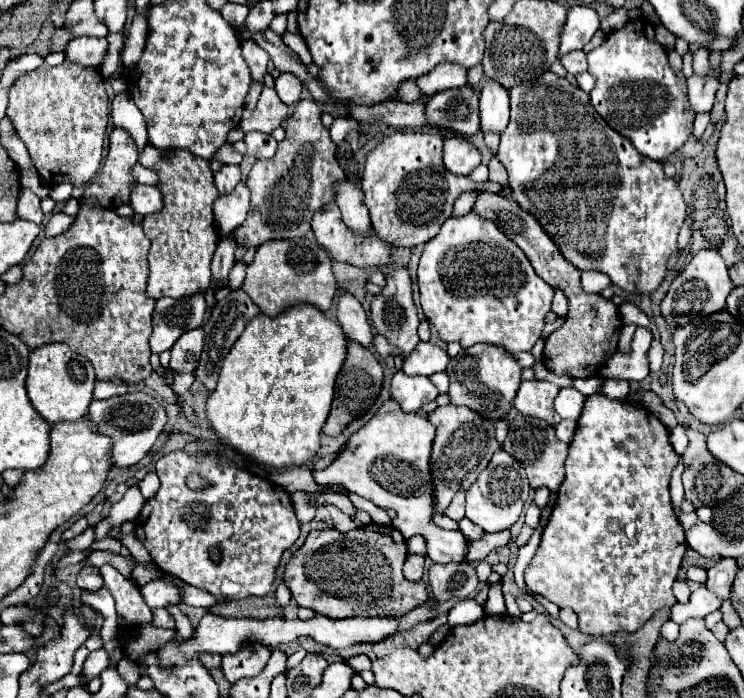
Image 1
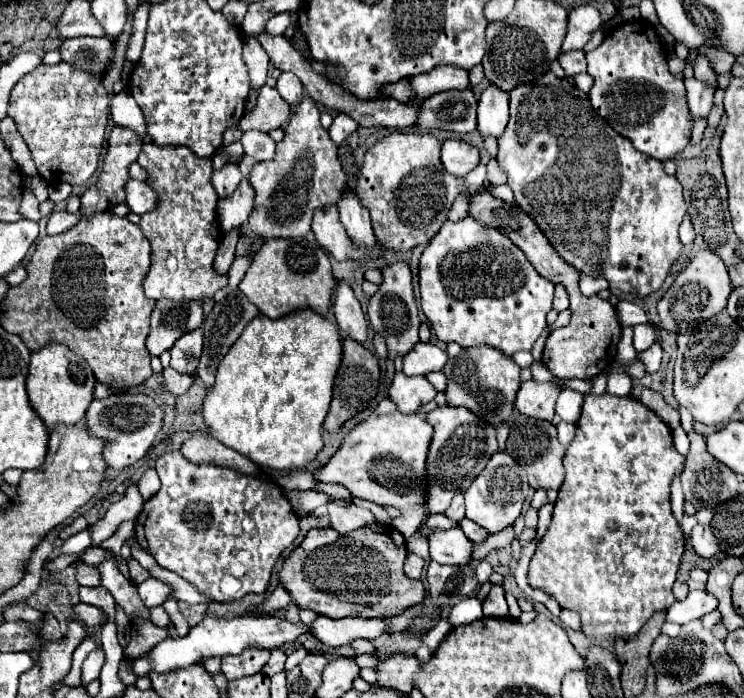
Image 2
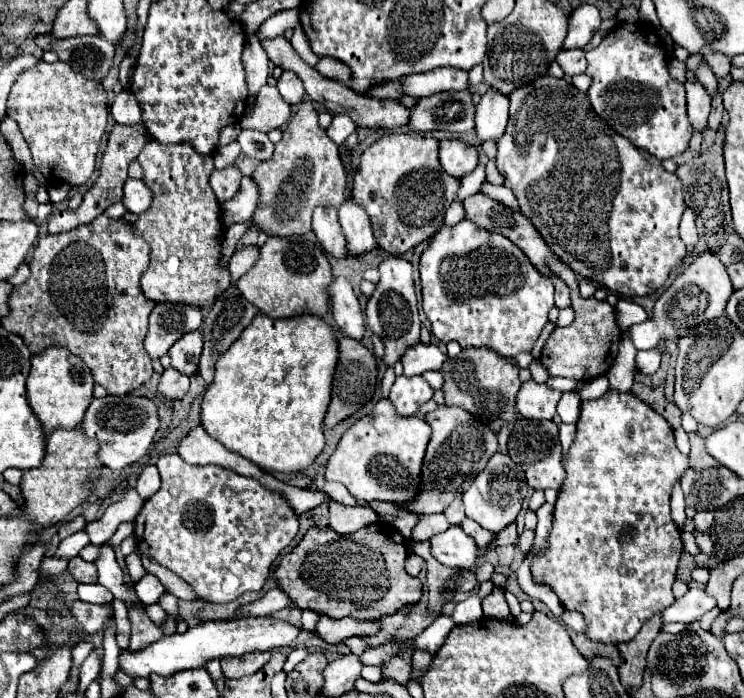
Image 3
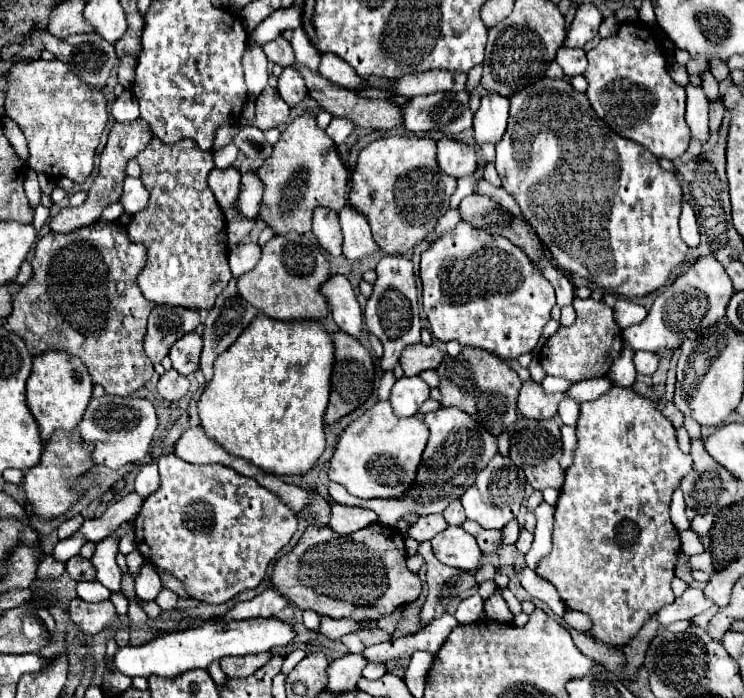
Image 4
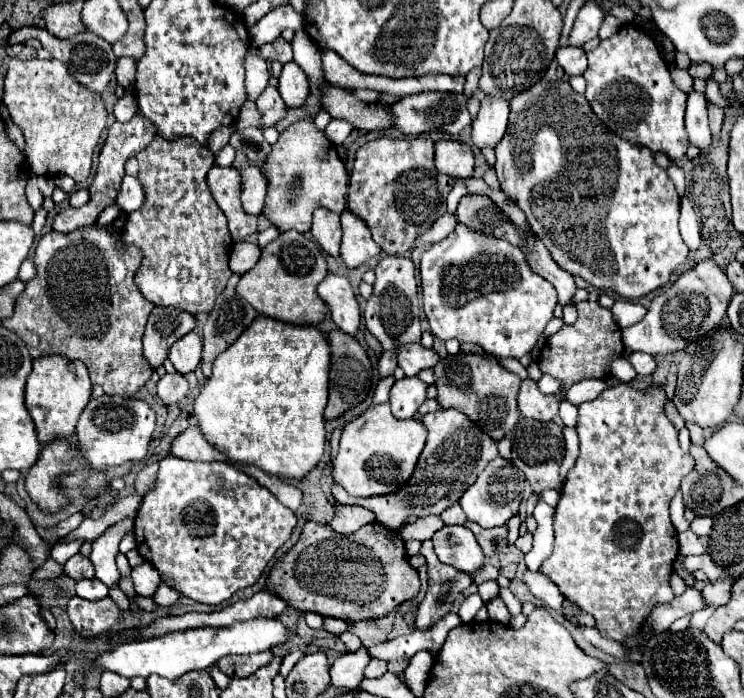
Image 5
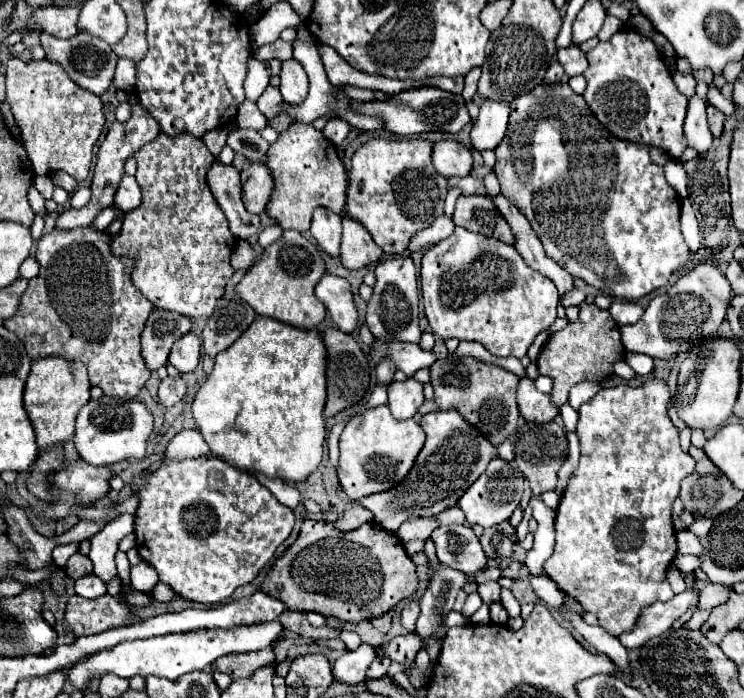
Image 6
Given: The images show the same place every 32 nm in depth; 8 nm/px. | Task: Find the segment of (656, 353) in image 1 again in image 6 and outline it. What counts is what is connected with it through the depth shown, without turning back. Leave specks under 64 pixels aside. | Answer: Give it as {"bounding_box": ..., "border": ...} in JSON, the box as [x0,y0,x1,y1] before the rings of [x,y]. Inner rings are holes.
{"bounding_box":[626,352,654,376],"border":[[[626,352],[626,362],[634,368],[636,374],[646,376],[654,370],[654,360],[646,354],[638,354],[638,352]]]}

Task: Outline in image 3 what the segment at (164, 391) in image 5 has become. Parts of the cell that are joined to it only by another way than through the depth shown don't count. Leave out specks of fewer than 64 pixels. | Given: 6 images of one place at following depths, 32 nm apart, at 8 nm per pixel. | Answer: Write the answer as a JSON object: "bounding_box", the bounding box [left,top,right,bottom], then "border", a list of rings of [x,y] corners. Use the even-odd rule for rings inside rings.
{"bounding_box":[158,368,190,400],"border":[[[174,368],[164,370],[164,374],[160,378],[160,384],[158,384],[158,392],[164,398],[170,398],[170,400],[182,398],[188,392],[188,388],[190,388],[190,378],[176,372]]]}

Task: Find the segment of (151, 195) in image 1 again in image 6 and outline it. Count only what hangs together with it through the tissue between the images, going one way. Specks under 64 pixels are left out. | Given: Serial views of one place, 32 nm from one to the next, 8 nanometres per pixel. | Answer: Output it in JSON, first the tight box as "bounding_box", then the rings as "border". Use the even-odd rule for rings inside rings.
{"bounding_box":[114,174,142,212],"border":[[[124,174],[122,182],[118,186],[118,192],[114,196],[114,206],[120,208],[122,212],[128,212],[128,210],[132,210],[132,208],[136,208],[140,204],[140,196],[142,194],[140,194],[140,188],[138,188],[134,176]]]}

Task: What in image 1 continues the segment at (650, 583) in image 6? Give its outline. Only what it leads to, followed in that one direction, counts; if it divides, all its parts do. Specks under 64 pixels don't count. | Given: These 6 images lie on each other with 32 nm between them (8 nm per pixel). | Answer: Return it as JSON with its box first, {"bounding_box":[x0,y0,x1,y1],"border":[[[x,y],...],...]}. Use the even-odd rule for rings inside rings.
{"bounding_box":[526,394,688,638],"border":[[[592,394],[586,398],[586,404],[584,404],[584,410],[582,410],[582,416],[578,420],[578,428],[576,428],[576,434],[574,434],[574,440],[570,444],[570,452],[568,452],[568,458],[566,458],[566,478],[558,490],[558,500],[554,504],[554,512],[550,516],[550,522],[548,526],[544,528],[542,532],[542,540],[540,540],[540,546],[532,558],[532,562],[528,564],[526,568],[526,584],[532,592],[538,592],[542,596],[546,596],[548,600],[552,600],[554,604],[558,604],[560,608],[572,608],[576,614],[578,614],[578,620],[580,620],[580,632],[588,634],[588,636],[594,636],[594,638],[608,638],[608,636],[614,636],[618,632],[636,632],[638,628],[644,626],[646,620],[650,620],[650,616],[664,608],[664,606],[672,606],[676,602],[674,594],[672,594],[672,584],[676,580],[676,574],[678,574],[678,568],[680,568],[680,562],[682,562],[682,556],[688,548],[686,544],[686,536],[684,536],[684,530],[672,510],[672,502],[670,502],[670,476],[674,472],[674,468],[678,466],[678,462],[682,460],[680,454],[674,452],[672,444],[670,444],[670,434],[668,434],[668,428],[654,416],[650,414],[646,408],[630,402],[630,400],[612,400],[604,394]]]}

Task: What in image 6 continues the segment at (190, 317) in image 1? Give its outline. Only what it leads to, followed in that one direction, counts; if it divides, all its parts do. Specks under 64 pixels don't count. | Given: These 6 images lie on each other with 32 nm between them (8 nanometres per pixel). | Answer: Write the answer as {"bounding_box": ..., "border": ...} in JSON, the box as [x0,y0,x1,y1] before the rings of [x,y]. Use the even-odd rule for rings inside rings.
{"bounding_box":[142,310,192,372],"border":[[[152,310],[142,330],[142,358],[150,372],[166,366],[172,344],[190,332],[192,322],[176,312]]]}

